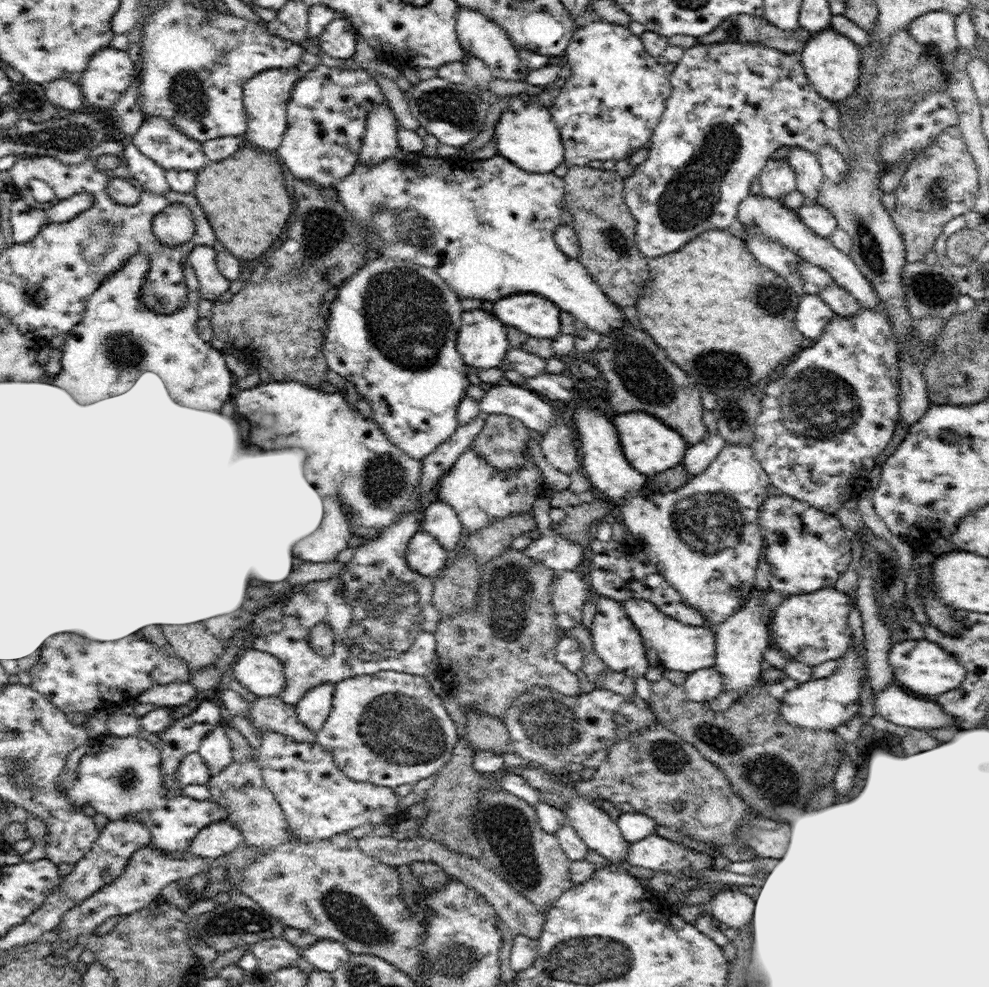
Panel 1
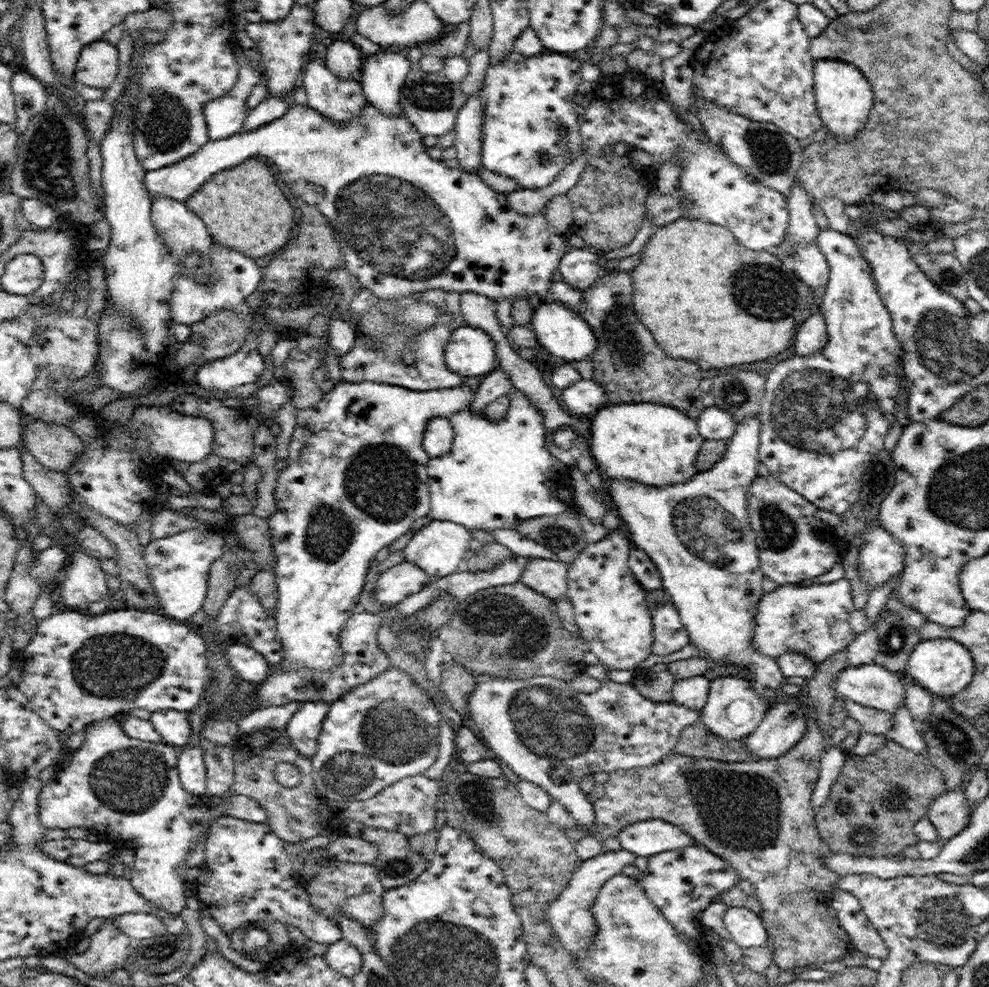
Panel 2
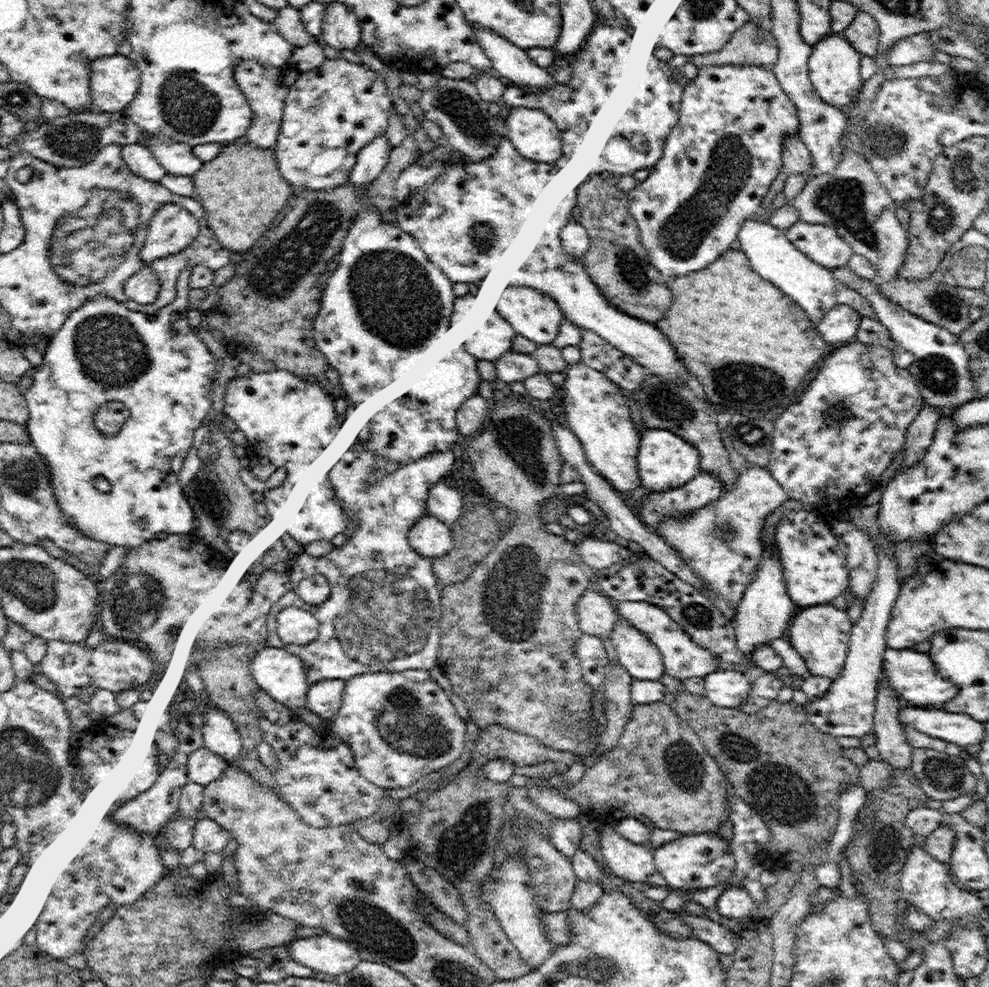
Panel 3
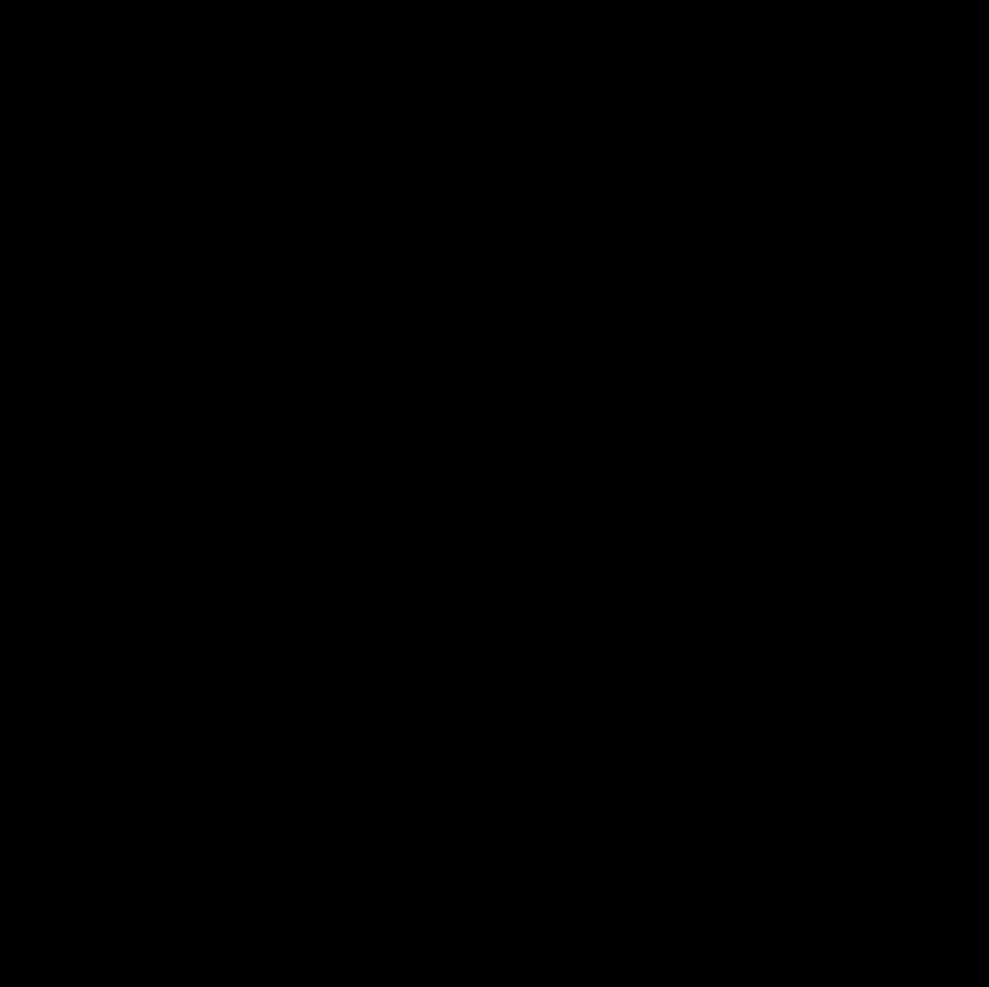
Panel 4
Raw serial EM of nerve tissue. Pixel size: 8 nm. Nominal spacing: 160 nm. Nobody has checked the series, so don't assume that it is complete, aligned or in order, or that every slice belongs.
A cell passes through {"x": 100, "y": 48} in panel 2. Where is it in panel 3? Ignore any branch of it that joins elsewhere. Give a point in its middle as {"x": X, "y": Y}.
{"x": 116, "y": 79}

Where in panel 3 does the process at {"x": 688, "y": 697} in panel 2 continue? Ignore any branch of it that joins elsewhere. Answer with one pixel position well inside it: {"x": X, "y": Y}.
{"x": 725, "y": 688}

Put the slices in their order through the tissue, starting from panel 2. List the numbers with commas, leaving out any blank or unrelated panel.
2, 1, 3

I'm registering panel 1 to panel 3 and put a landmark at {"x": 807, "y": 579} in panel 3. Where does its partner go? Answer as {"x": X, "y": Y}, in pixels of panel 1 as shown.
{"x": 798, "y": 568}

